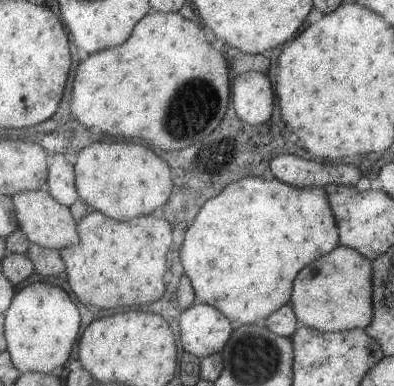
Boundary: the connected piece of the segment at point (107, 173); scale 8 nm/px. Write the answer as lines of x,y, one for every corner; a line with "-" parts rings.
94,142
78,152
75,164
79,198
117,221
150,215
174,195
173,168
154,150
128,143

